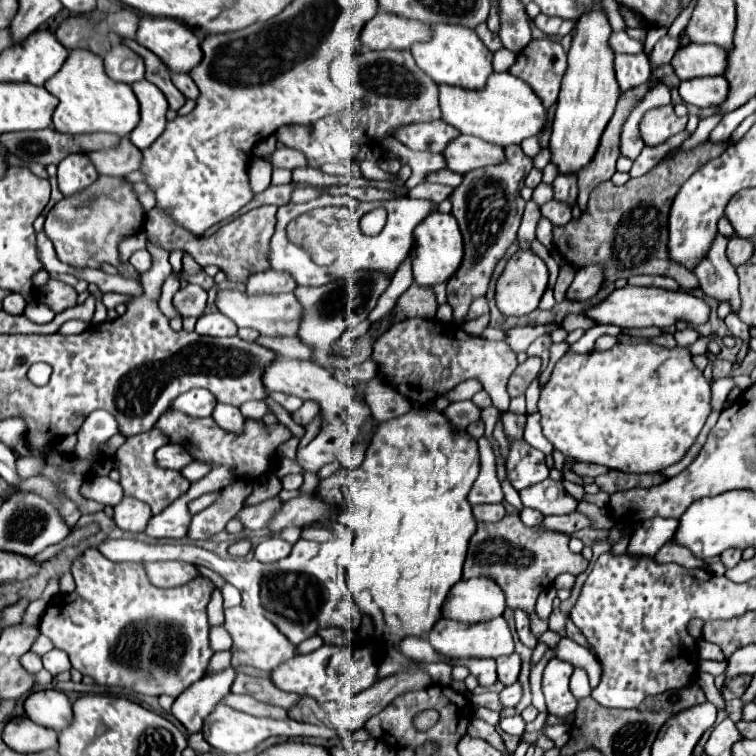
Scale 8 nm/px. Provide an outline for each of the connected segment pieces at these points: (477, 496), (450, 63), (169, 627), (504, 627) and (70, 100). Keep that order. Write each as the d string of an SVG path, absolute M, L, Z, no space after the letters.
M484 435L478 439L480 447L480 475L474 481L474 487L468 495L470 505L478 503L502 503L502 493L500 493L500 481L496 475L496 455L494 455L494 445L492 441Z
M436 23L432 25L430 33L432 33L430 41L414 43L410 47L416 65L436 83L458 85L464 89L484 87L488 75L492 73L492 53L484 47L484 43L478 39L474 29L460 27L460 25L448 25L448 23Z
M88 549L80 559L76 559L72 565L72 575L76 589L68 595L60 593L56 599L52 599L40 621L40 633L46 635L56 649L66 651L72 667L82 675L90 675L98 685L118 685L156 697L178 697L206 675L212 657L208 639L210 623L206 615L206 605L214 589L212 581L206 577L196 577L176 589L158 589L148 583L140 563L112 563L98 549Z
M496 617L488 623L476 623L476 625L466 625L466 623L456 623L448 619L440 619L428 634L429 642L436 649L436 653L448 657L448 659L474 659L474 657L500 657L500 655L510 655L514 651L514 641L512 633L508 631L508 623L504 617Z
M70 51L68 63L44 85L54 97L60 99L54 111L54 129L68 135L84 133L114 133L126 137L140 121L140 105L130 85L112 81L104 71L104 61L90 51Z

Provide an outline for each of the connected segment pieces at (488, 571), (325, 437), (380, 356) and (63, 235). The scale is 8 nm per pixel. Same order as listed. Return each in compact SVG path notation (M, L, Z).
M506 515L498 523L478 523L474 537L470 539L468 557L464 561L464 579L490 577L494 579L506 595L510 609L526 609L532 619L532 633L540 637L548 629L548 621L542 621L534 613L536 597L542 589L548 589L556 575L572 573L580 575L586 571L588 561L582 553L572 553L568 549L570 537L556 531L544 531L542 527L524 527L518 515Z
M276 357L270 361L262 373L264 387L268 391L282 391L288 395L300 395L302 399L318 401L320 405L320 417L322 417L322 429L320 433L298 451L298 463L304 471L316 473L336 459L336 453L340 449L352 447L354 441L360 439L360 425L370 415L370 409L366 401L358 401L356 397L350 397L347 385L338 382L331 371L302 359L288 359L288 357Z
M420 317L404 319L396 323L392 331L386 331L376 341L372 359L378 363L378 371L386 375L388 385L410 401L428 403L466 379L478 379L500 411L508 411L510 397L506 383L518 367L516 353L504 341L488 341L448 323L444 325L442 321Z
M98 177L98 181L74 197L64 197L46 215L44 231L52 239L62 263L77 268L100 269L101 263L116 263L118 243L144 227L146 215L132 185L122 177Z

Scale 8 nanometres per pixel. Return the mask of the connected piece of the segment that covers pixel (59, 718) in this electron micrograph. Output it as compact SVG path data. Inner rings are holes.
M56 689L32 693L24 701L24 709L34 723L42 727L50 727L58 733L72 723L72 715L74 715L70 699Z

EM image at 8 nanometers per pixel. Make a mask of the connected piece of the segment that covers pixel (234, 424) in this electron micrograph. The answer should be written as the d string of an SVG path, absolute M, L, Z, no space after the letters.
M216 401L212 417L216 419L218 425L222 425L228 431L240 431L240 427L244 423L244 417L242 417L238 407L232 407L232 405L226 405L226 403L220 403L220 401Z

